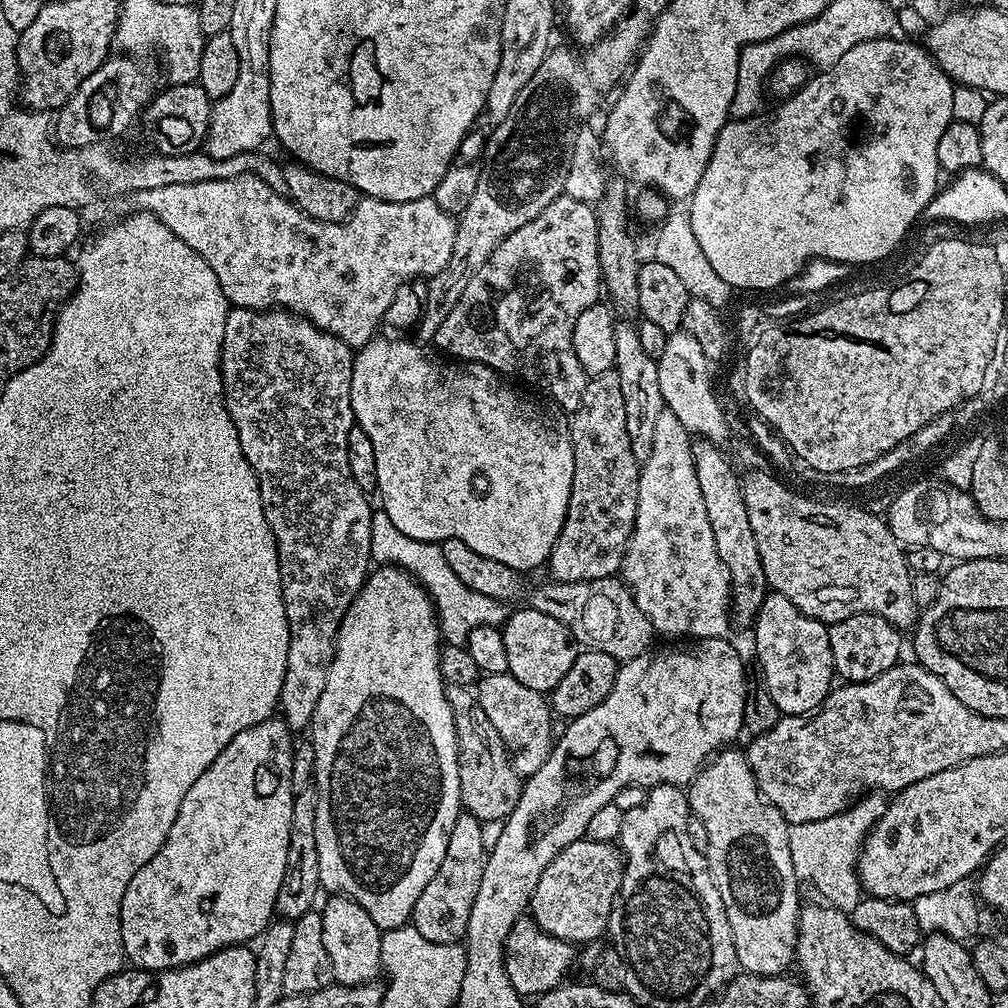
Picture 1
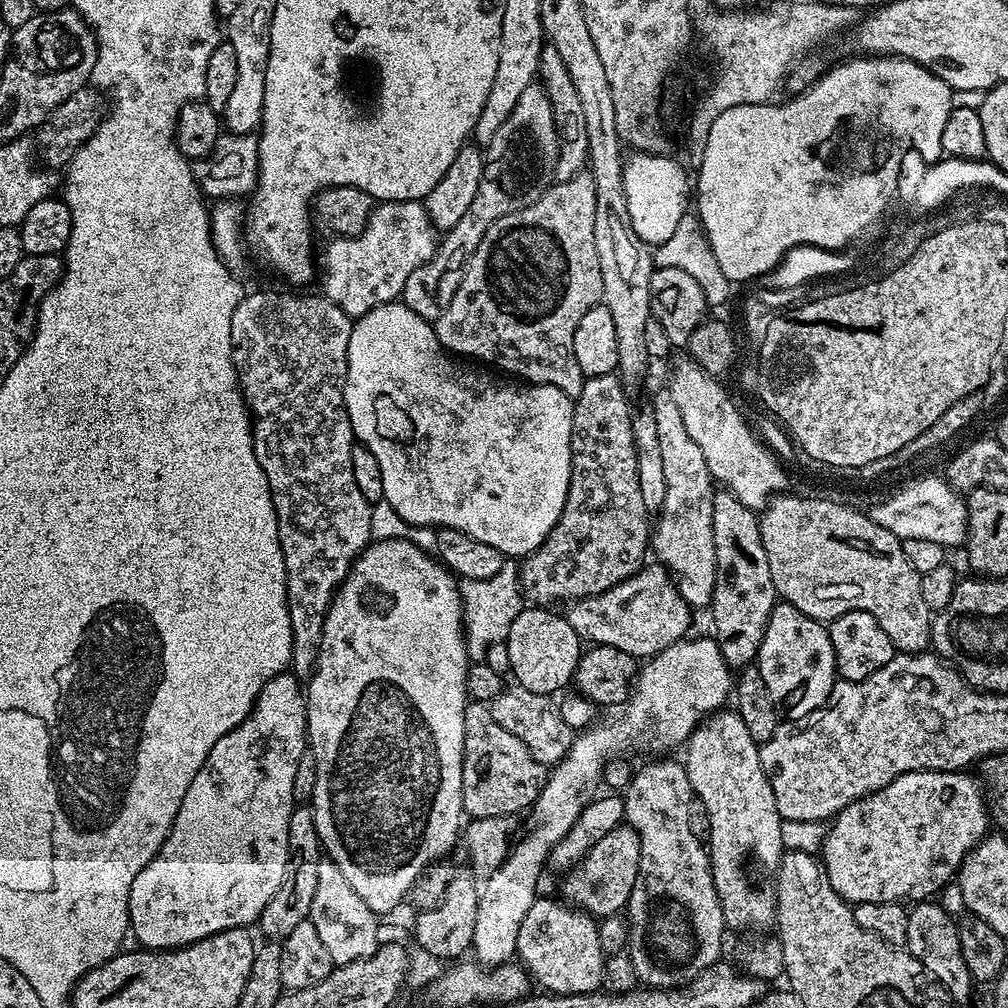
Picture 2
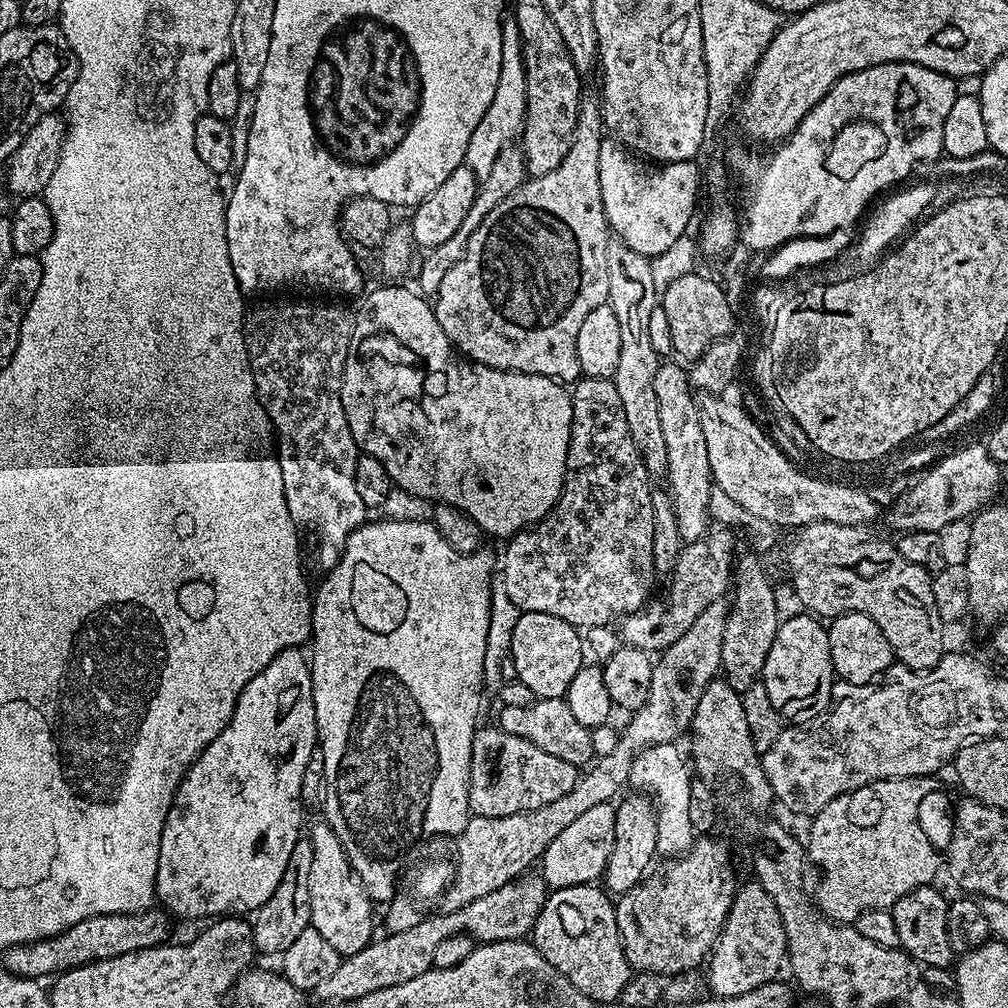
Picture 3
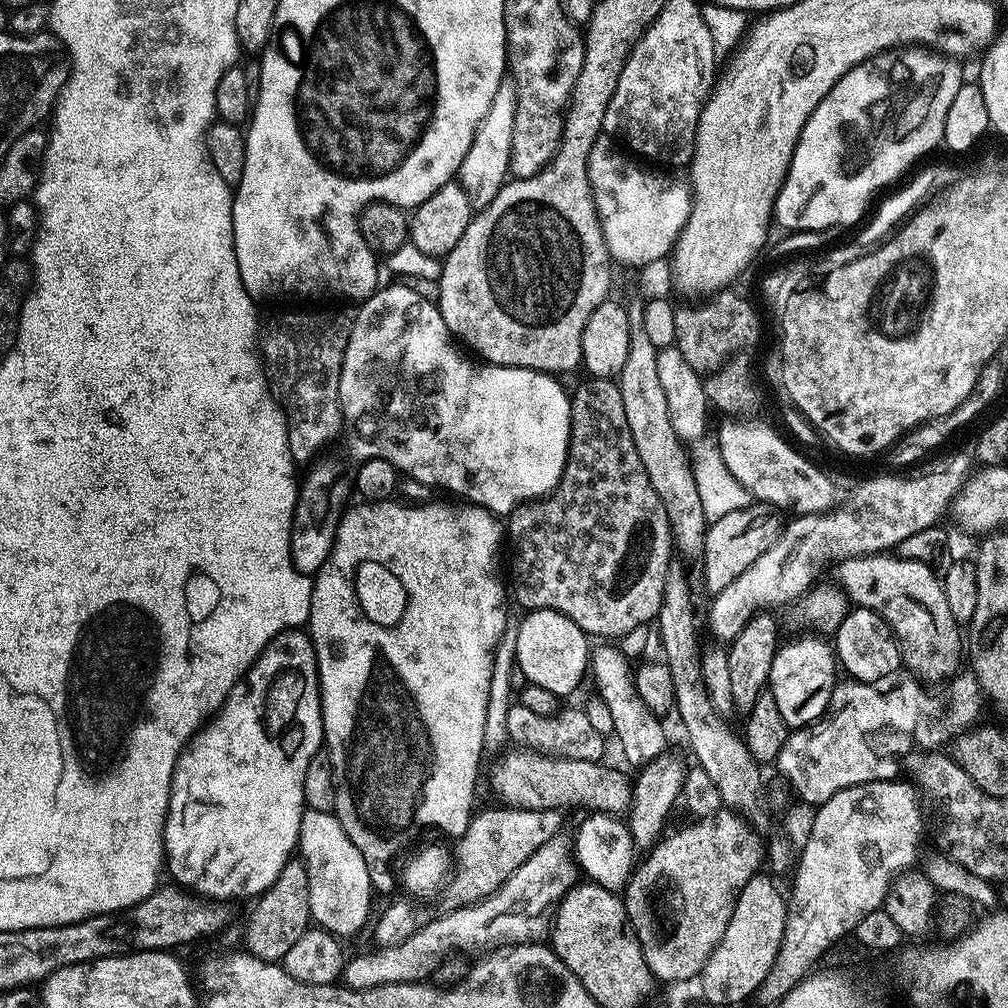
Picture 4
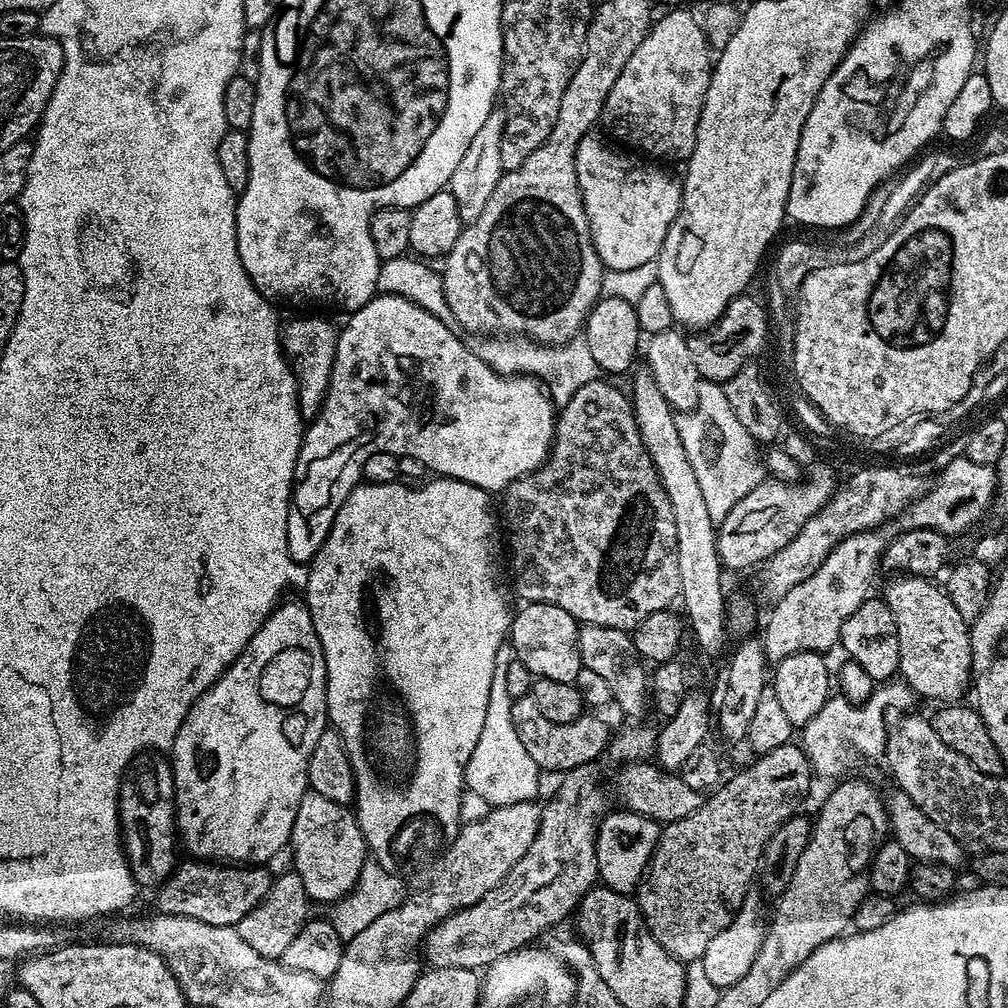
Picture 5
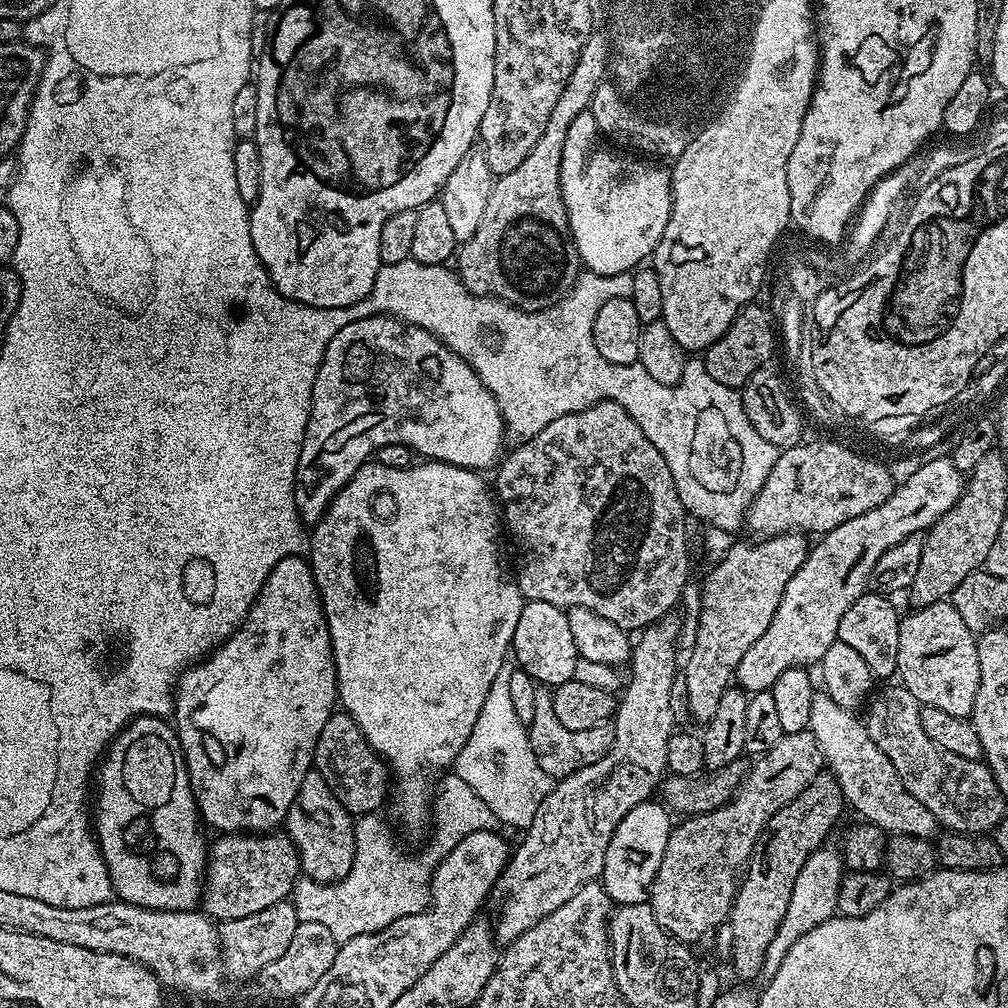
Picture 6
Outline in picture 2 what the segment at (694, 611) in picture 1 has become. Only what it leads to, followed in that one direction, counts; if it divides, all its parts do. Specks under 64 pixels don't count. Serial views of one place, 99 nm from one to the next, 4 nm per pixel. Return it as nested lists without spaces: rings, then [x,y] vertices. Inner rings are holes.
[[[660,390],[660,393],[656,396],[656,401],[651,401],[650,407],[654,414],[654,422],[658,422],[658,443],[662,445],[662,463],[666,474],[666,502],[662,502],[658,513],[660,521],[657,524],[655,521],[654,531],[650,536],[650,548],[654,556],[656,552],[655,559],[663,564],[674,577],[676,588],[682,594],[682,598],[688,604],[688,607],[693,610],[699,610],[699,608],[707,609],[712,603],[712,591],[716,581],[716,559],[714,558],[714,481],[710,470],[706,466],[706,458],[702,458],[702,450],[698,450],[698,446],[694,443],[694,438],[690,438],[690,433],[686,430],[685,423],[682,422],[682,413],[678,410],[678,406],[674,406],[674,398],[670,393],[667,390]]]

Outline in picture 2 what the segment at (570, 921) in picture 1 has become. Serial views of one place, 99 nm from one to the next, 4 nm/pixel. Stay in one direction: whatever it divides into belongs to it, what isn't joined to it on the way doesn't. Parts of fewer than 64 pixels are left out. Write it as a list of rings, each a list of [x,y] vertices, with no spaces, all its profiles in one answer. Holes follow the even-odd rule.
[[[627,826],[610,830],[610,834],[606,834],[606,838],[596,842],[584,855],[584,859],[565,876],[568,877],[564,880],[563,899],[567,903],[597,918],[617,915],[627,905],[630,894],[634,890],[634,882],[640,877],[640,839],[638,834],[633,828]]]

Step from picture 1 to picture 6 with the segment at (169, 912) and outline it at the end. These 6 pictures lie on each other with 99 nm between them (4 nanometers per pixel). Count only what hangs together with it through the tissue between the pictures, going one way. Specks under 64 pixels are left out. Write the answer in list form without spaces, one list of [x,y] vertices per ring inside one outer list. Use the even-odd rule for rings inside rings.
[[[300,554],[287,556],[282,558],[282,562],[278,562],[278,566],[270,570],[262,590],[256,595],[256,601],[248,612],[248,617],[241,622],[239,628],[207,658],[185,668],[176,682],[174,727],[176,737],[180,739],[180,749],[184,751],[188,780],[192,783],[192,793],[196,799],[196,809],[200,812],[201,821],[209,829],[217,828],[217,833],[220,834],[268,834],[279,829],[288,819],[288,811],[298,794],[298,786],[302,786],[302,778],[306,778],[306,774],[313,771],[318,734],[322,734],[322,726],[326,726],[337,704],[336,667],[332,657],[332,643],[311,563]]]

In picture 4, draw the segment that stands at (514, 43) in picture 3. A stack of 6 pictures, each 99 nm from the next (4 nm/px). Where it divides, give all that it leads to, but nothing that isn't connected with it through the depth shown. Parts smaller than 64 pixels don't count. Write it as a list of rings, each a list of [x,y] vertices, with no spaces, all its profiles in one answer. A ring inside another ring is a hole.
[[[505,78],[498,86],[498,94],[494,94],[493,100],[490,101],[490,110],[486,110],[486,118],[478,122],[478,130],[474,134],[470,150],[466,150],[466,158],[462,158],[458,183],[474,210],[490,206],[498,190],[502,190],[502,186],[509,179],[510,141],[514,138],[515,105],[516,85],[511,79]]]

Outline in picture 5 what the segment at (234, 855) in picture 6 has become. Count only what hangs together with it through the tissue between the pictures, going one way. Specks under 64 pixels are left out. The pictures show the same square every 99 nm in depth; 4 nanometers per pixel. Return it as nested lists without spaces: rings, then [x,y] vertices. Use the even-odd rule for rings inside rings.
[[[196,862],[193,865],[193,868],[177,867],[172,875],[159,885],[157,892],[160,893],[156,896],[155,908],[157,913],[192,918],[210,926],[230,928],[242,918],[246,918],[246,914],[250,914],[250,910],[254,910],[254,906],[258,906],[258,902],[262,902],[272,888],[273,873],[268,873],[269,869],[264,866],[225,866],[220,862]]]

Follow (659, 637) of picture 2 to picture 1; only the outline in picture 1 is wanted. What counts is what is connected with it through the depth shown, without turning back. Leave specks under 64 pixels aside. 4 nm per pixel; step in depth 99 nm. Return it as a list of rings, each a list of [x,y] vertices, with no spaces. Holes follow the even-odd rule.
[[[607,576],[586,582],[547,583],[538,585],[529,594],[527,607],[558,618],[581,649],[610,654],[610,658],[618,662],[632,660],[649,651],[651,644],[648,643],[654,639],[652,623],[638,610],[623,579]]]

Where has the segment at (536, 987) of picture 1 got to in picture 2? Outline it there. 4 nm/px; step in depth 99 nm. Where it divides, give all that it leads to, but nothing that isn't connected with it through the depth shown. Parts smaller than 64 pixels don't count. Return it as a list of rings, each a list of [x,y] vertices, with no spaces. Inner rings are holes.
[[[537,898],[518,926],[516,956],[545,993],[558,996],[601,991],[606,953],[600,942],[597,917],[567,903]]]

